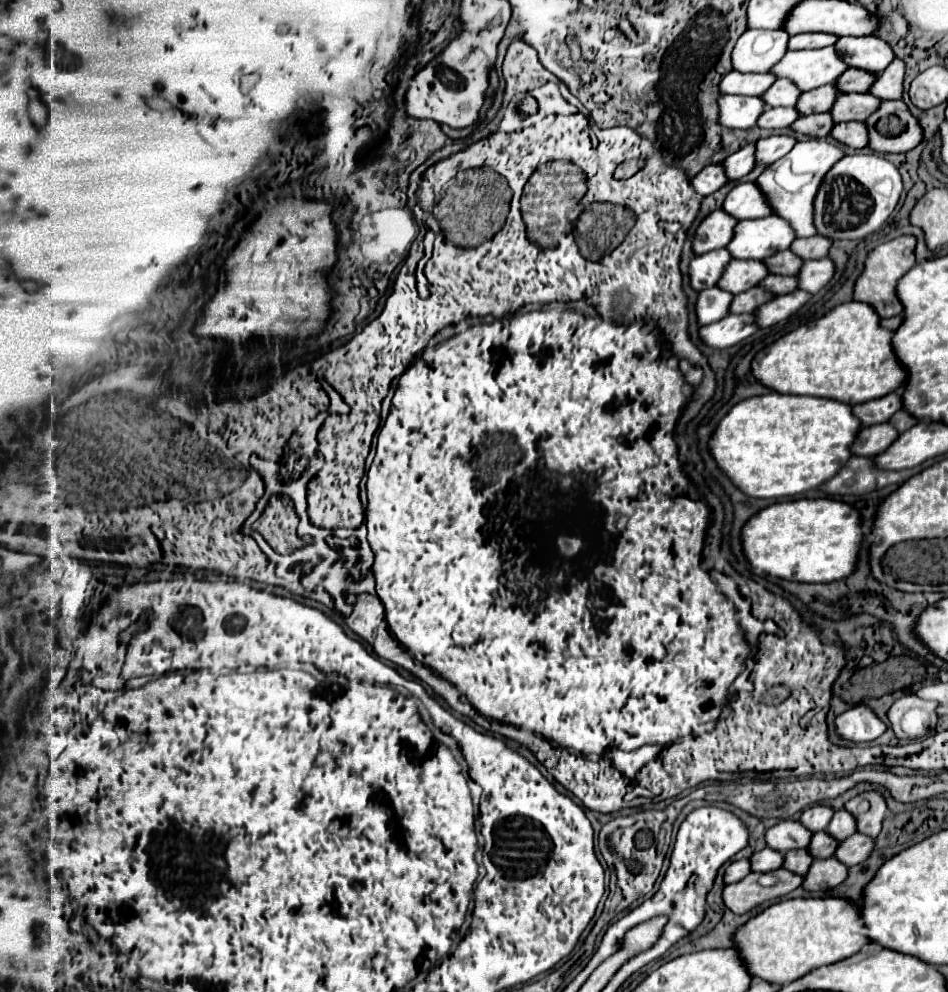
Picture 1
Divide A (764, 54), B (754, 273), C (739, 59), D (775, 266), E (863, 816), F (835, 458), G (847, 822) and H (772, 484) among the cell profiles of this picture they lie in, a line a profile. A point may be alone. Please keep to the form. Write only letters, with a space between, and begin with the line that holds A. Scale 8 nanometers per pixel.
A C
B
D
E
F H
G

